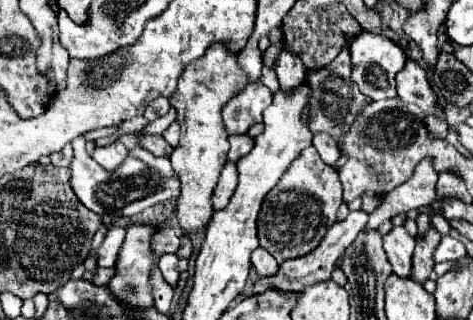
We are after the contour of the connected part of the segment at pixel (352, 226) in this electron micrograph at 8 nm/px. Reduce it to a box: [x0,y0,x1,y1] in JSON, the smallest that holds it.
[253,208,369,294]

